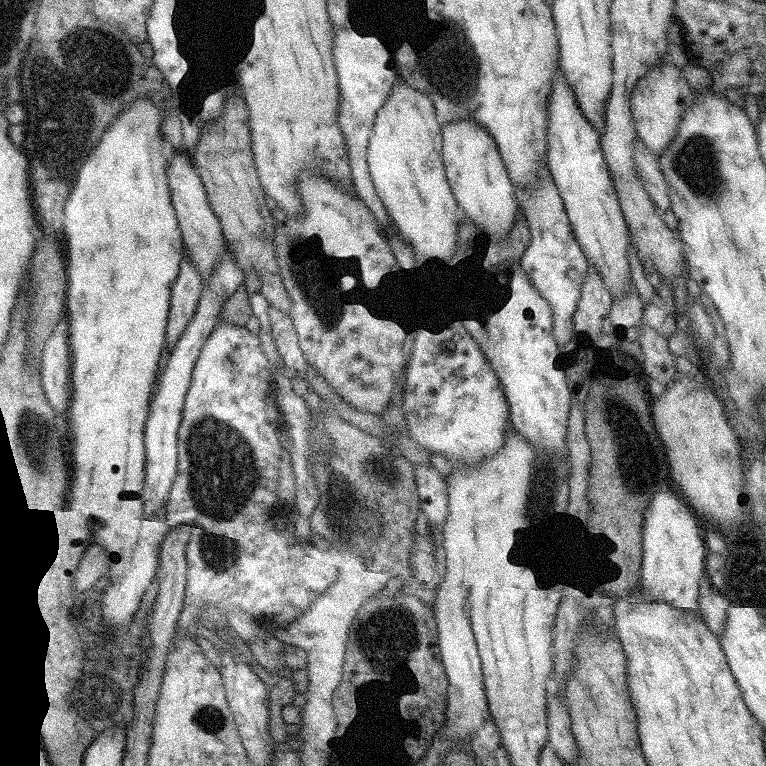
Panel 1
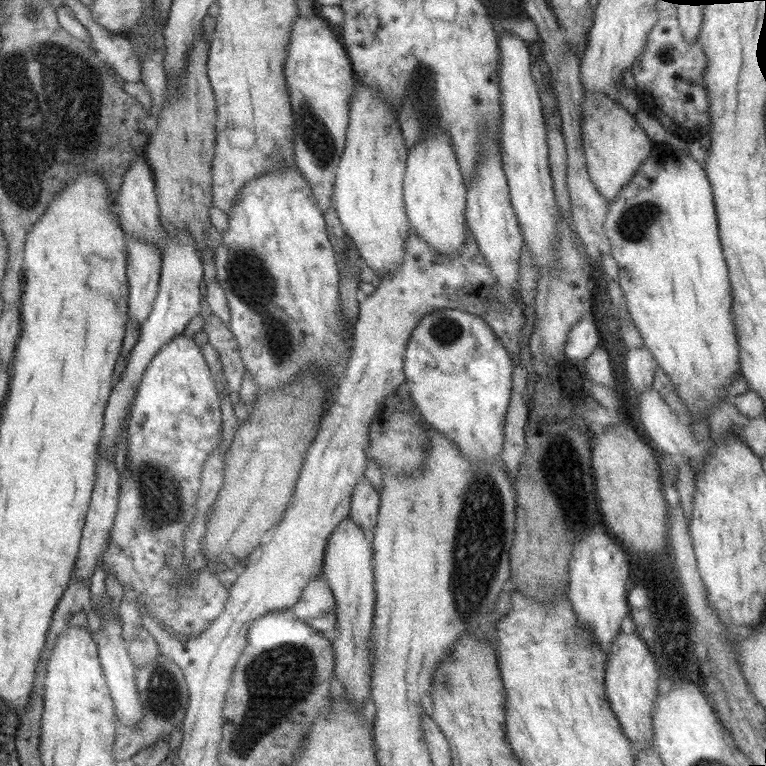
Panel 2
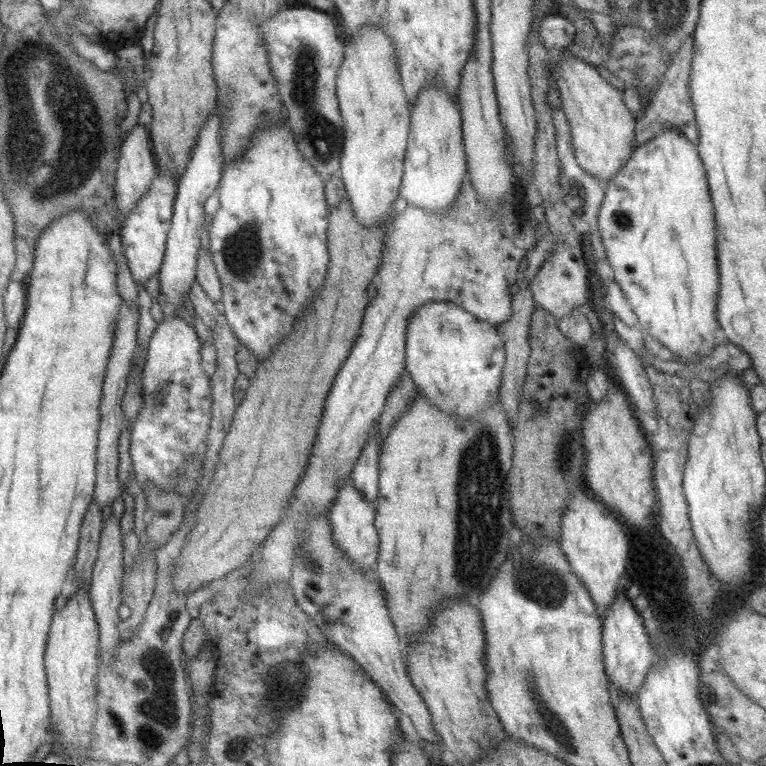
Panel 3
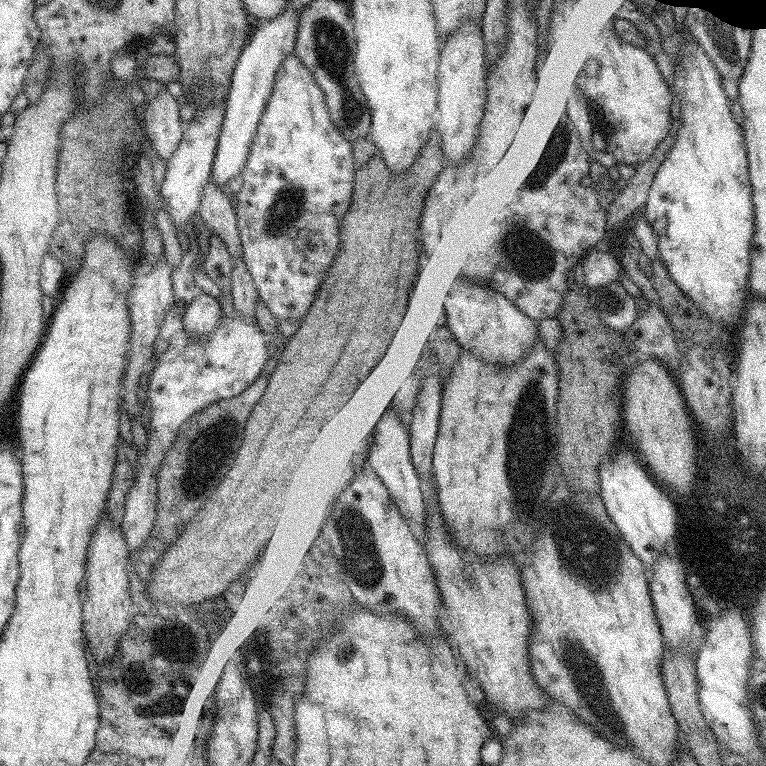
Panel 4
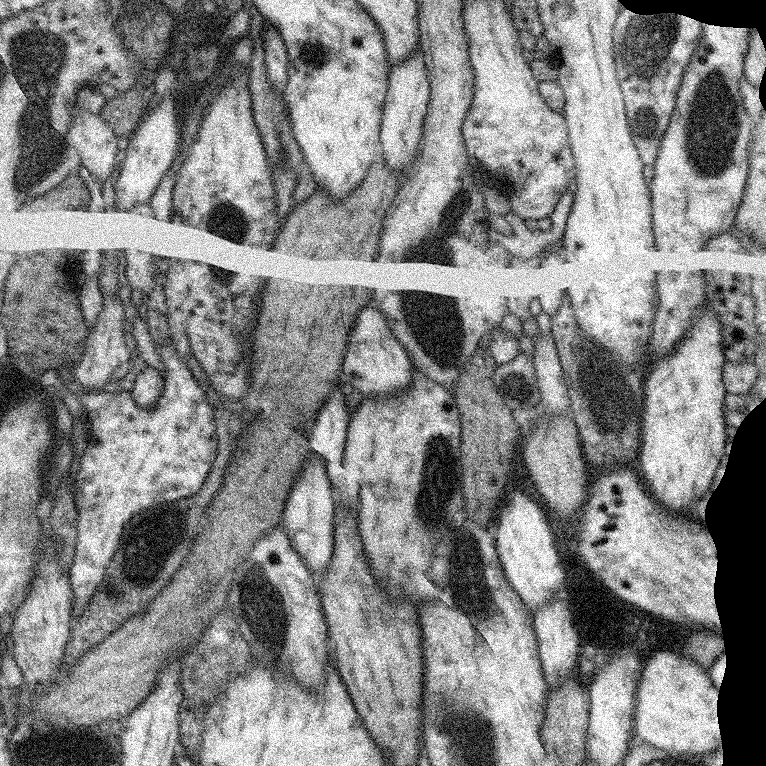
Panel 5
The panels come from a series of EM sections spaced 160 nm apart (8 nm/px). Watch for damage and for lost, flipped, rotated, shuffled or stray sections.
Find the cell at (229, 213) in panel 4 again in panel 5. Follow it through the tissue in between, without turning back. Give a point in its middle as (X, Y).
(138, 257)

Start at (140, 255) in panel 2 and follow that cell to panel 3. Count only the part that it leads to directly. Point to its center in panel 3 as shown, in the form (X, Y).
(143, 238)

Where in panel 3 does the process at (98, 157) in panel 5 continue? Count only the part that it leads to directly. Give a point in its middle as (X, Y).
(136, 168)

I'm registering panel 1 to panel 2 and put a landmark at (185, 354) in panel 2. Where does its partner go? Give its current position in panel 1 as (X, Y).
(235, 323)

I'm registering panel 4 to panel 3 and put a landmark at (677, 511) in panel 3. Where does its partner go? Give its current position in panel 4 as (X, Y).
(729, 505)

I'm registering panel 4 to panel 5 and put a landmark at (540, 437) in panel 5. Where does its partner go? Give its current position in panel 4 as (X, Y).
(632, 351)

